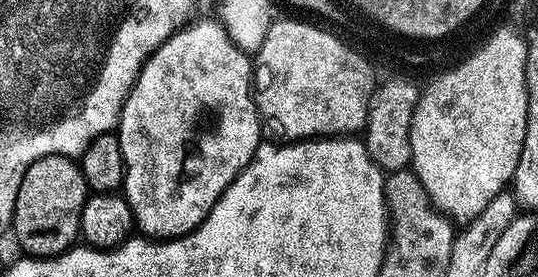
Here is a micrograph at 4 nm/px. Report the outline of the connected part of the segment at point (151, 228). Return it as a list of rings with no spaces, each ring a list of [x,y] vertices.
[[[216,18],[201,19],[198,23],[194,21],[186,22],[181,30],[165,42],[154,55],[146,59],[141,67],[139,77],[135,85],[129,91],[129,96],[125,99],[125,104],[121,110],[121,121],[115,128],[115,134],[119,145],[123,149],[123,161],[125,162],[125,181],[123,184],[123,194],[129,203],[129,208],[133,214],[133,222],[136,230],[142,236],[158,241],[166,239],[179,239],[182,235],[189,235],[203,222],[211,213],[211,209],[223,197],[223,193],[239,177],[239,173],[250,163],[258,147],[263,142],[263,124],[260,115],[257,114],[257,103],[253,99],[253,63],[250,56],[233,43],[231,37],[225,32],[221,23]]]

